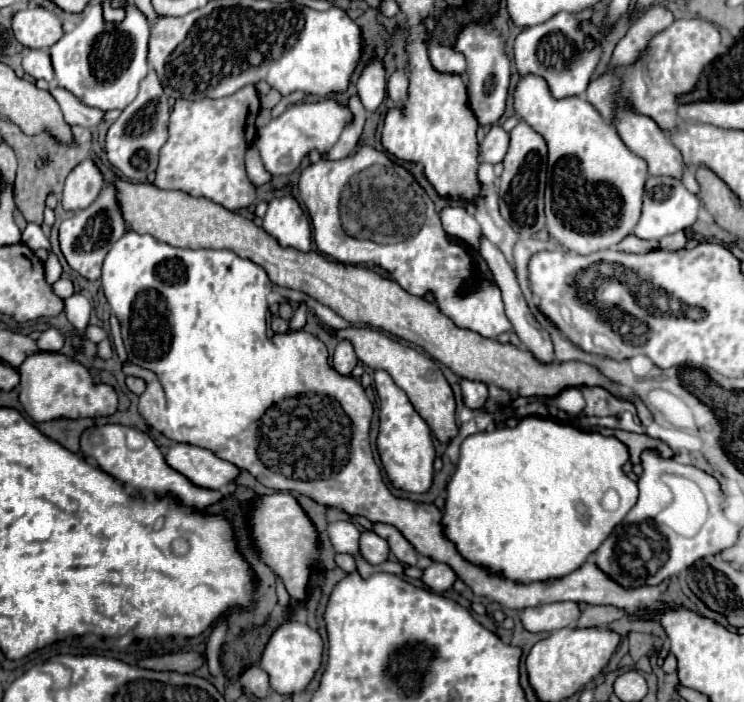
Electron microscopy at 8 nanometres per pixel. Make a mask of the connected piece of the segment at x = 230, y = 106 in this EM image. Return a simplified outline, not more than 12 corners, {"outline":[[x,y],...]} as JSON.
{"outline":[[254,85],[178,99],[154,185],[230,211],[256,193]]}

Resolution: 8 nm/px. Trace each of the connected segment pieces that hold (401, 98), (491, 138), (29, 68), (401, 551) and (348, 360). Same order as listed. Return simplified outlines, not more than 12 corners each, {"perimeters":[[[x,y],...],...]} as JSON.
{"perimeters":[[[400,69],[388,77],[386,89],[396,105],[408,95],[408,79]],[[492,125],[480,161],[496,165],[508,151],[508,133]],[[28,49],[22,67],[34,79],[54,79],[48,49]],[[374,523],[372,531],[390,543],[400,563],[416,565],[416,549],[394,525]],[[340,341],[334,351],[334,369],[350,375],[358,359],[350,341]]]}

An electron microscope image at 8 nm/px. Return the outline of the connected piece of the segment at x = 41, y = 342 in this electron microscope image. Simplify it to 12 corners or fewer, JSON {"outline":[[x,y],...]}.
{"outline":[[50,327],[38,339],[44,353],[62,349],[64,333]]}

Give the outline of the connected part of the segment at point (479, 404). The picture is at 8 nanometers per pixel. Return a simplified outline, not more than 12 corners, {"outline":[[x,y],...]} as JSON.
{"outline":[[462,379],[464,405],[482,409],[488,399],[486,385]]}

